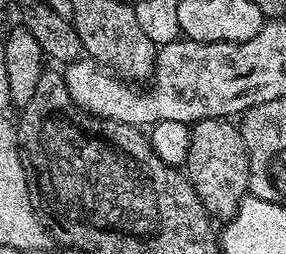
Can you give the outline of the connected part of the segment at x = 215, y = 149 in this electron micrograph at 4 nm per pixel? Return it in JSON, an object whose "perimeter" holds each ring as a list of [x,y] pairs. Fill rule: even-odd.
{"perimeter":[[[221,117],[194,122],[190,126],[187,139],[185,176],[212,218],[234,217],[240,203],[249,193],[249,159],[242,128],[234,120]]]}

